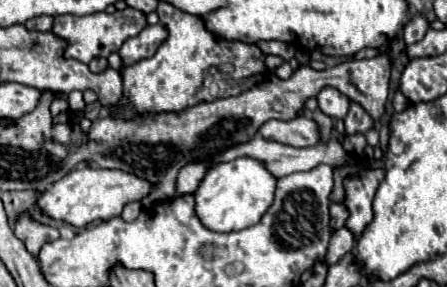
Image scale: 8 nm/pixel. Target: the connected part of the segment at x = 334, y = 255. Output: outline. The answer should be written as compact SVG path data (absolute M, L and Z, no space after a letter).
M343 226L333 234L325 262L329 266L337 263L346 253L352 251L354 245L355 239L352 233Z

